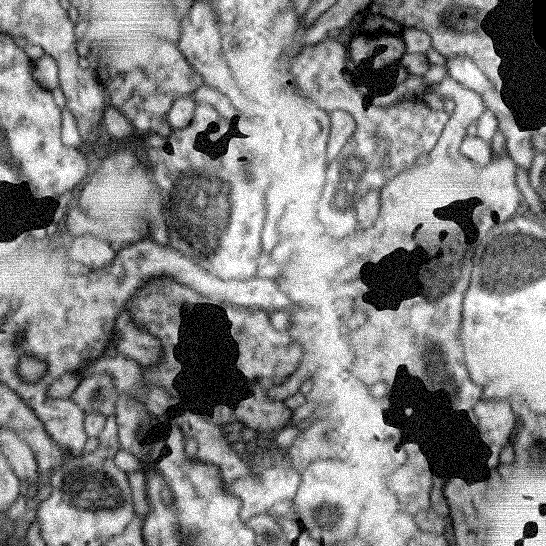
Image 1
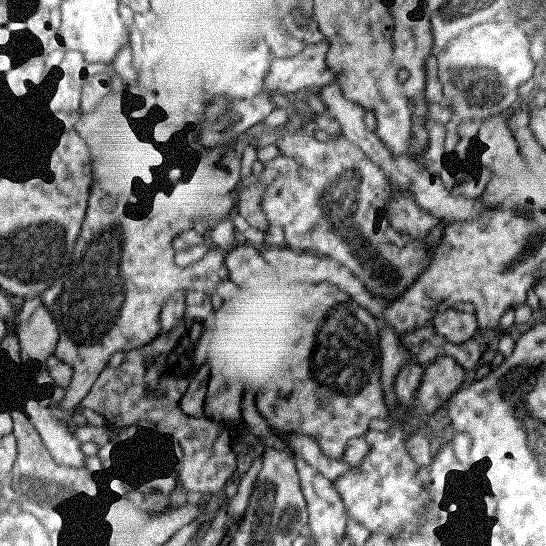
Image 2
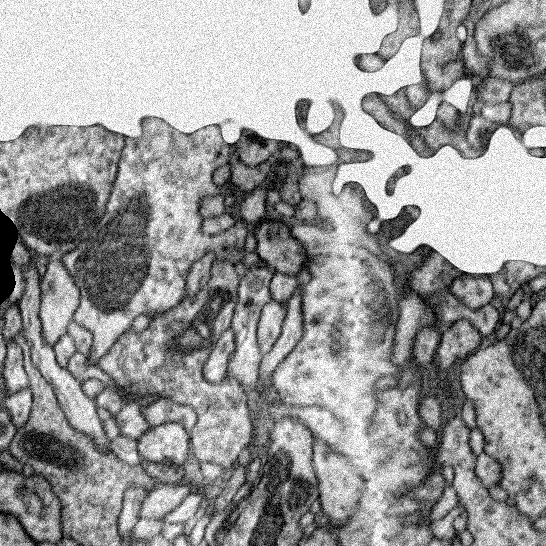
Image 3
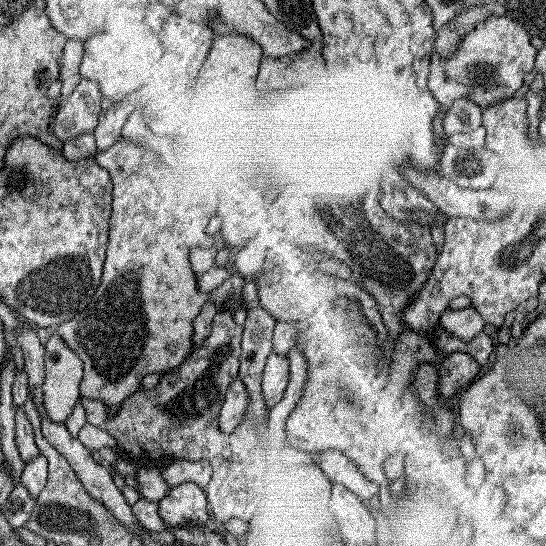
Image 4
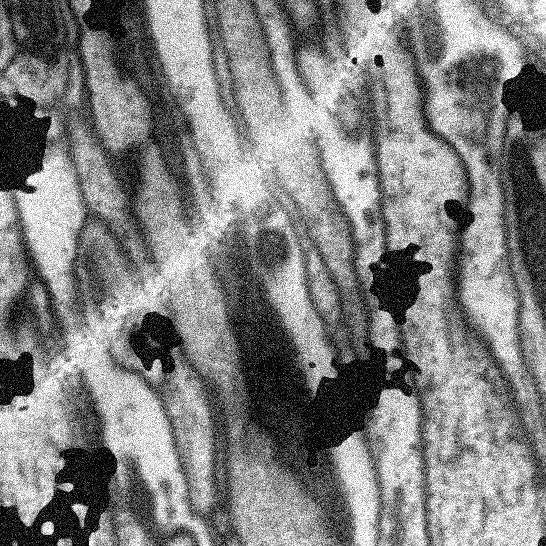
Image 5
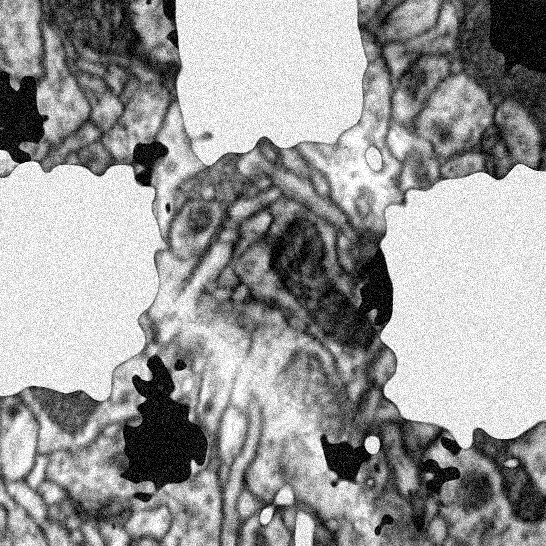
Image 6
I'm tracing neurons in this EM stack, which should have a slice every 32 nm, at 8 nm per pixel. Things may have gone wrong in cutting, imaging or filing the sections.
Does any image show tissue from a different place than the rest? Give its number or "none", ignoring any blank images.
5

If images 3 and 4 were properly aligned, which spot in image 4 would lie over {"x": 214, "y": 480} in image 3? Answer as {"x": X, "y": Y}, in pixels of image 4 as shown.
{"x": 236, "y": 535}

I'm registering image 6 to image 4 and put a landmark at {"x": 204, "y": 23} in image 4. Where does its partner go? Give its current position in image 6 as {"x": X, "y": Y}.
{"x": 161, "y": 82}

